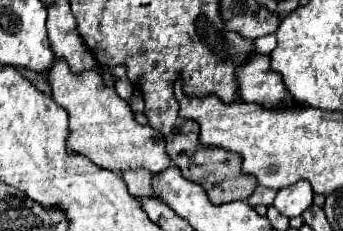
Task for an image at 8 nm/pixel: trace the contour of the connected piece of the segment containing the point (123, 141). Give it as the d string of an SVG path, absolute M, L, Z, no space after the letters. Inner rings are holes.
M54 58L48 70L48 84L52 88L52 98L70 114L70 150L84 154L96 166L118 174L126 168L140 166L156 174L170 166L170 158L164 150L164 136L160 134L160 130L138 124L132 116L130 106L116 94L114 88L102 82L100 70L92 68L72 72L64 58Z

